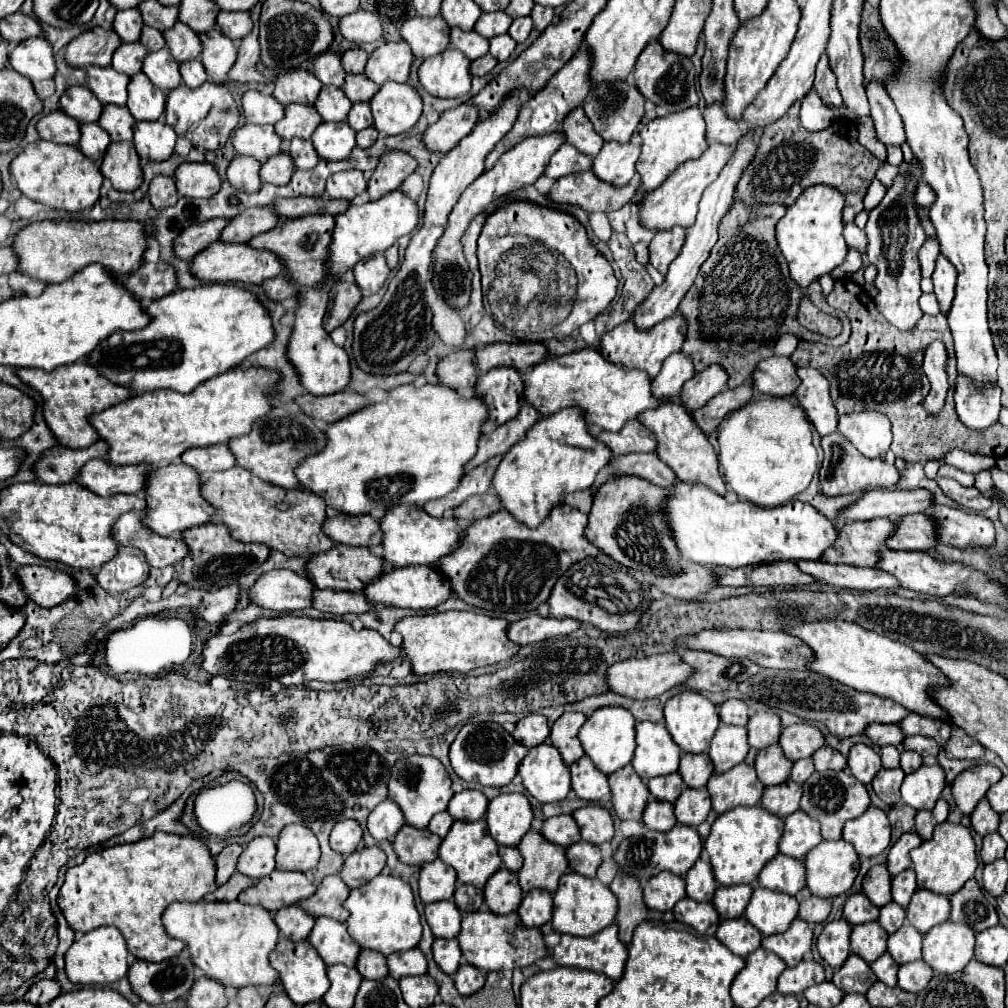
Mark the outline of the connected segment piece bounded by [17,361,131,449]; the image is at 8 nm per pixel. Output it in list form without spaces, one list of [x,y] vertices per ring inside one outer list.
[[[83,361],[55,367],[51,373],[43,373],[43,369],[17,369],[17,377],[25,385],[39,391],[43,399],[43,417],[47,427],[51,429],[59,445],[65,445],[71,449],[83,449],[97,441],[97,433],[95,429],[91,429],[87,421],[91,413],[99,413],[131,397],[129,389],[111,385],[111,381],[107,381],[105,377],[99,377],[99,373],[95,373],[95,369],[91,369],[91,365]]]

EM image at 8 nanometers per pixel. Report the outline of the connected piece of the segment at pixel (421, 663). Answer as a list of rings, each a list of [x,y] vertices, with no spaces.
[[[447,611],[403,617],[397,621],[395,631],[403,637],[403,657],[409,659],[411,671],[415,675],[429,675],[439,671],[469,673],[475,667],[503,663],[519,651],[519,645],[513,645],[507,639],[505,619],[493,619],[475,611]]]

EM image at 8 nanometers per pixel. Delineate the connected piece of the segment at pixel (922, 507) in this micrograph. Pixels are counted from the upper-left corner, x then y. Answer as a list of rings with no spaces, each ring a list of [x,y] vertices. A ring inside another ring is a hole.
[[[871,489],[855,503],[841,509],[839,517],[845,521],[867,521],[873,517],[899,519],[909,513],[923,513],[931,503],[933,497],[927,489]]]

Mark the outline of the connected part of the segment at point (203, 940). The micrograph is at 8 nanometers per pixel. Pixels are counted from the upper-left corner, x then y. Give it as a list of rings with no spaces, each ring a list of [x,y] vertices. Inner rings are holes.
[[[241,901],[171,903],[163,913],[163,925],[171,937],[187,943],[195,967],[205,971],[207,977],[221,981],[225,987],[273,985],[279,979],[279,973],[269,965],[269,953],[279,941],[279,927],[273,915],[261,905]]]

